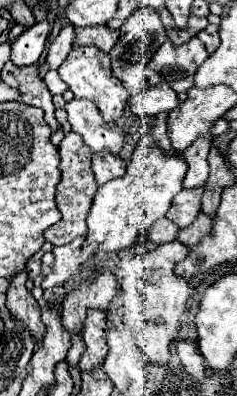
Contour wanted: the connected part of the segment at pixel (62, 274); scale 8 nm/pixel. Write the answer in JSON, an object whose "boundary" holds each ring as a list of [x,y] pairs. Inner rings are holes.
{"boundary":[[[77,237],[67,245],[61,247],[53,247],[53,271],[43,279],[41,287],[43,289],[53,289],[55,285],[65,283],[69,277],[79,273],[79,265],[83,263],[83,241],[85,237]]]}

